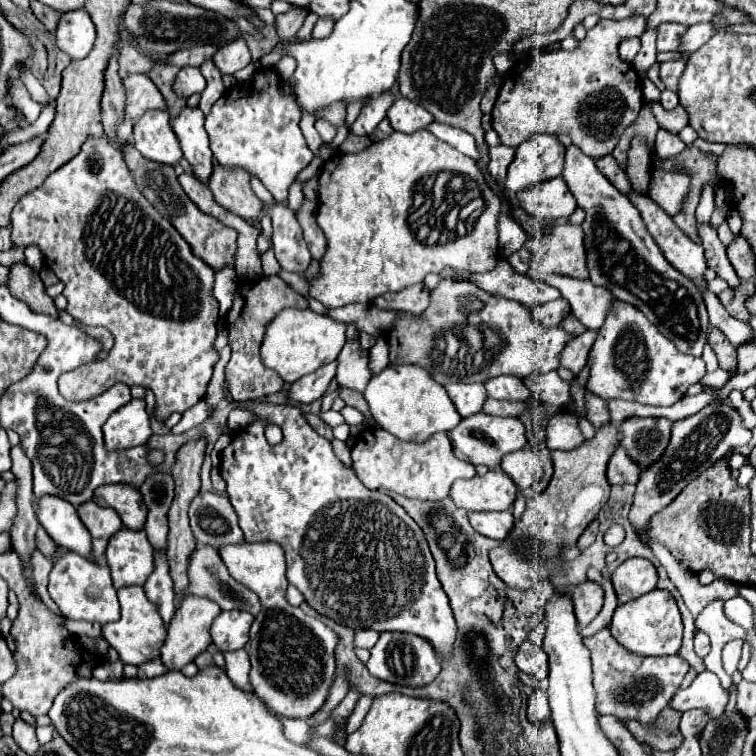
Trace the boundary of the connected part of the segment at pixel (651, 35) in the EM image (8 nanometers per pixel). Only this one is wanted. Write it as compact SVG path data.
M657 27L655 29L649 29L649 31L645 31L641 35L641 51L633 59L633 67L639 73L647 71L655 63L655 55L657 55L657 49L655 49L655 33L657 33Z

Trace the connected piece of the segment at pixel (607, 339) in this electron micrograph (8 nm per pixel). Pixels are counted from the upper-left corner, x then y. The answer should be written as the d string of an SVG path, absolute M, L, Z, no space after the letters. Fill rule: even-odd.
M615 299L597 341L589 353L591 375L587 389L601 399L629 399L643 405L673 405L685 391L703 379L705 363L691 355L681 355L673 341L663 337L651 321L633 305Z

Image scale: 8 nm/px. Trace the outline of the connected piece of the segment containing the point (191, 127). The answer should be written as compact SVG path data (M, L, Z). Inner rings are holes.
M185 105L179 115L171 119L173 133L177 135L185 159L193 165L195 177L203 183L207 183L211 175L211 165L213 165L213 153L209 149L209 139L203 127L205 115L199 107L189 107Z

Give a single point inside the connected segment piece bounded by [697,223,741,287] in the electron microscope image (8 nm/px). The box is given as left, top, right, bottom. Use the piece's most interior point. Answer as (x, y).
(715, 250)

